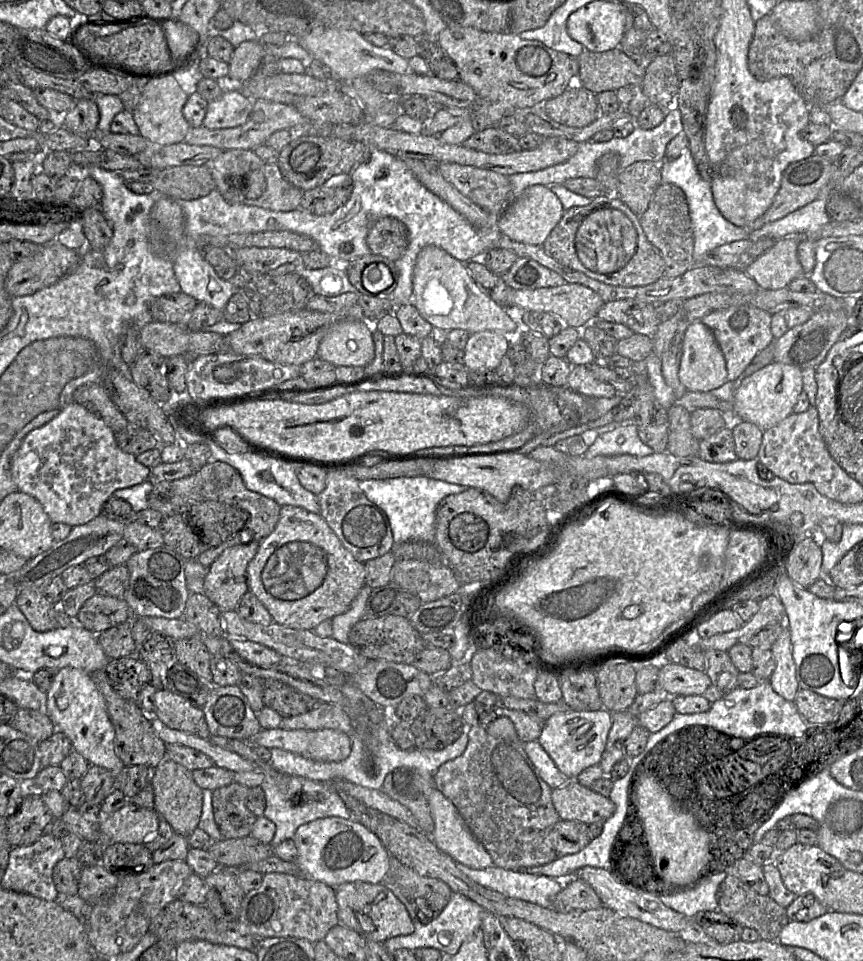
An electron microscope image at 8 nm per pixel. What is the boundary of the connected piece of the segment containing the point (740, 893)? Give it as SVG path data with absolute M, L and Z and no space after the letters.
M727 872L717 890L718 910L737 921L741 926L754 929L760 939L778 941L782 929L790 922L786 908L776 903L769 895L760 895L745 884L735 872Z

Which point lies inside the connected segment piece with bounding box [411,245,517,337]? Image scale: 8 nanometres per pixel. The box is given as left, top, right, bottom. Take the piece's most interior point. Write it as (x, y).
(444, 293)

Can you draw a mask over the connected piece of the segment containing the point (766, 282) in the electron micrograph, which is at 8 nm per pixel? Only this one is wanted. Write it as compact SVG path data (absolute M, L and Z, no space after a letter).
M789 236L775 241L769 250L745 269L745 273L760 288L787 288L793 279L804 275L797 255L800 238L804 237Z

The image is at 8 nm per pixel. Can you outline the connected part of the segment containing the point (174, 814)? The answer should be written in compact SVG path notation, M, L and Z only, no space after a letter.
M166 759L152 770L150 784L154 789L155 810L170 824L175 834L190 836L197 828L202 813L203 790L193 779L192 771Z

